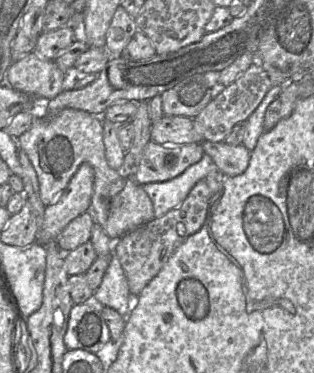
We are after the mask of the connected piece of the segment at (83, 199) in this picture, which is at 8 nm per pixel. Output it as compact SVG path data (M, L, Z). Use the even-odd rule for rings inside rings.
M83 163L55 201L45 207L39 228L39 243L55 243L59 234L76 217L90 211L94 185L94 170Z

